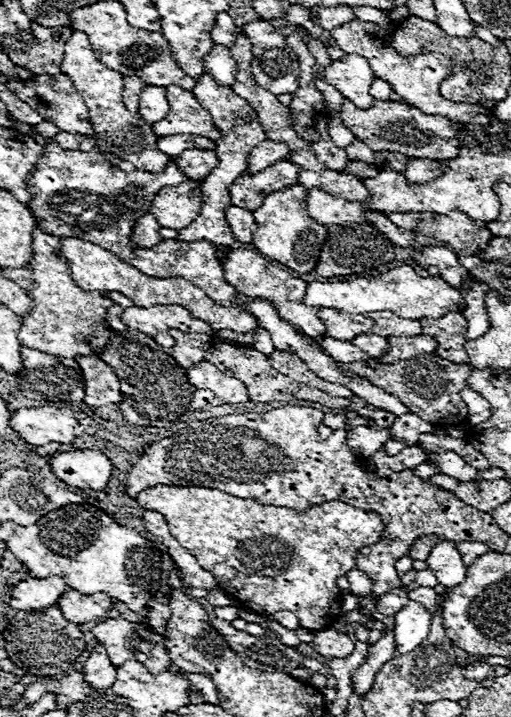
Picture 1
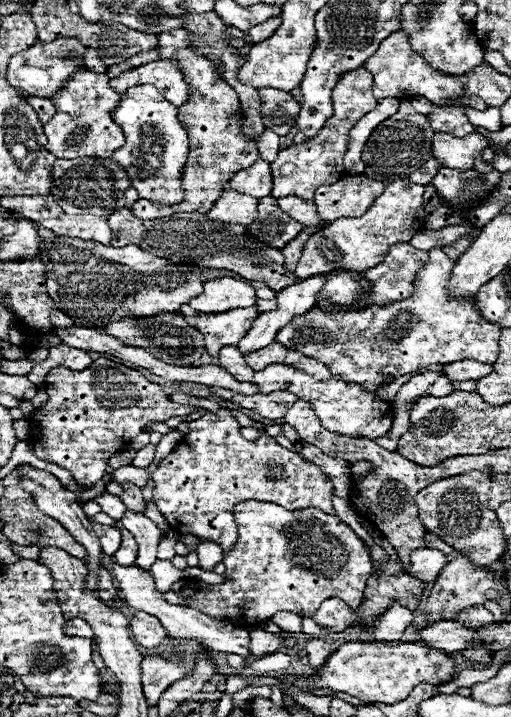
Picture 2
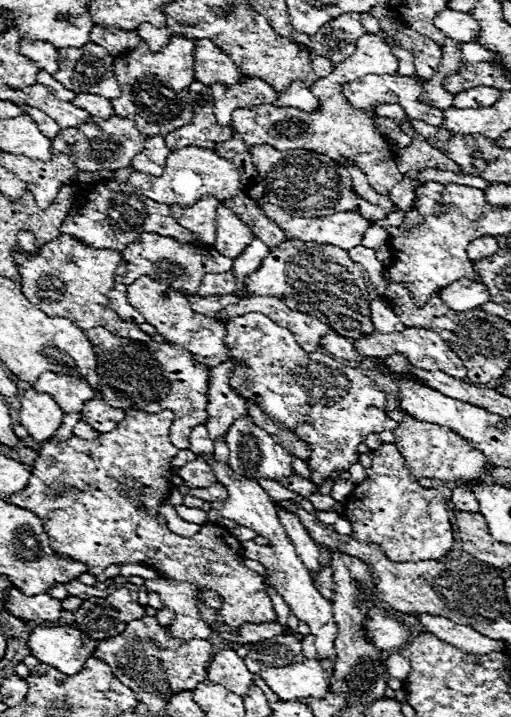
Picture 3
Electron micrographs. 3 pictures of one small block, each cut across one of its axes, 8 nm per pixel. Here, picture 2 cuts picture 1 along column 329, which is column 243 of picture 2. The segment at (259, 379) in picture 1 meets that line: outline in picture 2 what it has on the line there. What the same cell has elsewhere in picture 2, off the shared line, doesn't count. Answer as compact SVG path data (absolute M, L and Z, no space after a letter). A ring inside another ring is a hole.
M212 386L210 392L216 394L216 396L220 396L220 398L224 398L224 400L236 402L242 408L248 408L248 410L264 416L264 418L270 418L270 420L282 418L286 414L288 406L292 406L292 402L296 402L296 394L288 394L286 390L276 390L272 394L252 394L252 396L244 396L244 394L226 390L226 388Z

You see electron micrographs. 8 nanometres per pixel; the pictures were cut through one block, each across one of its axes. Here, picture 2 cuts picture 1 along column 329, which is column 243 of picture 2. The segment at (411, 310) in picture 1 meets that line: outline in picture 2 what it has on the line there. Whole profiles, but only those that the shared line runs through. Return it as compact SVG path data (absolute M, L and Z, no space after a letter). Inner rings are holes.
M216 278L204 282L204 292L190 300L190 306L204 314L228 312L234 308L248 308L256 304L256 290L236 278Z

